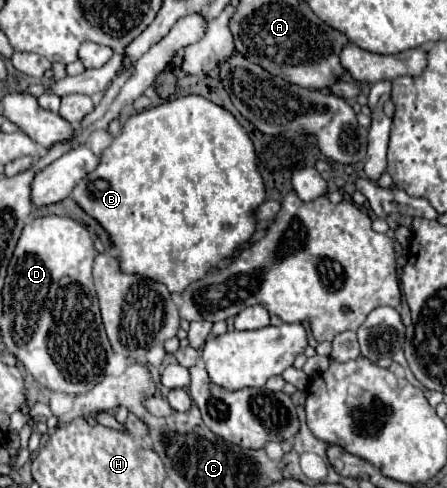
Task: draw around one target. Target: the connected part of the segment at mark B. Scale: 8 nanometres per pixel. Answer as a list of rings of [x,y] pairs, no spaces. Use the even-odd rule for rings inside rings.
[[[183,96],[183,98],[163,102],[157,108],[149,108],[139,114],[133,114],[123,124],[121,134],[117,138],[113,138],[113,142],[107,150],[103,150],[99,166],[93,172],[89,172],[73,188],[71,198],[91,218],[95,218],[105,228],[105,232],[111,238],[113,248],[117,250],[119,270],[123,270],[125,274],[139,274],[143,278],[155,278],[155,282],[163,282],[167,286],[167,290],[171,290],[171,294],[181,294],[191,282],[203,278],[203,274],[207,274],[211,268],[215,268],[223,258],[229,258],[241,242],[251,238],[251,234],[255,232],[255,210],[265,200],[265,186],[257,172],[257,156],[253,150],[253,142],[249,140],[249,136],[241,128],[241,124],[233,118],[233,114],[229,114],[225,108],[205,100],[203,96]]]

